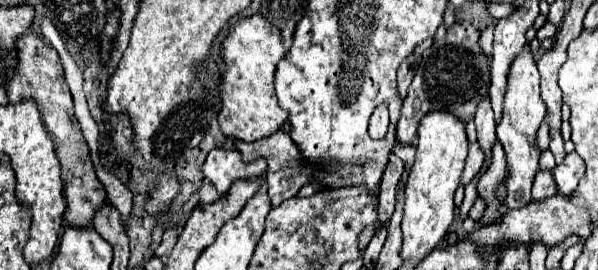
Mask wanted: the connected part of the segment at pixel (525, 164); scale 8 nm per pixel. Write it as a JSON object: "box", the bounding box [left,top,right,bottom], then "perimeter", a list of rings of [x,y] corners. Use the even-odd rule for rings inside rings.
{"box":[496,51,546,209],"perimeter":[[[526,51],[512,63],[512,69],[508,73],[508,93],[504,101],[504,115],[502,115],[500,125],[496,127],[496,135],[500,143],[504,145],[506,161],[508,161],[508,177],[506,177],[508,209],[520,209],[532,201],[530,189],[538,173],[538,159],[540,159],[540,149],[536,145],[536,133],[538,133],[538,127],[544,115],[546,115],[546,105],[540,99],[540,75],[538,75],[532,53]]]}

